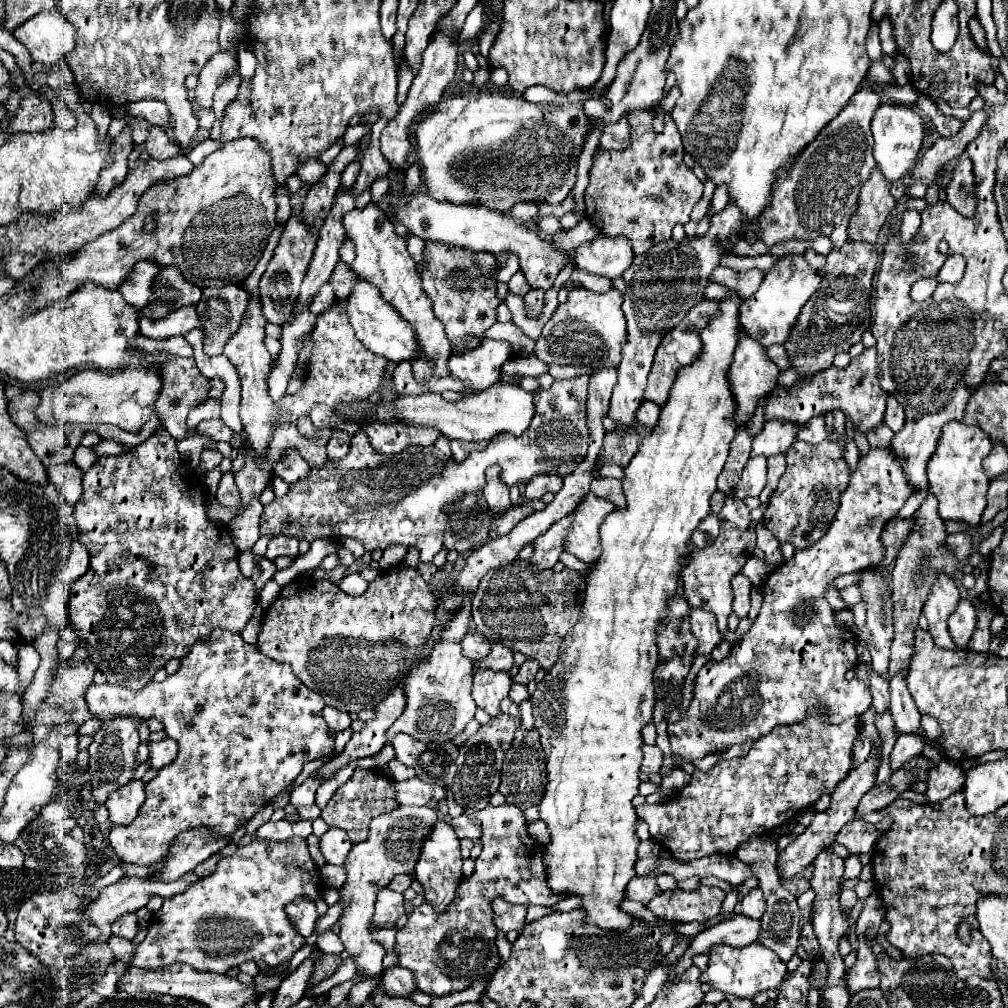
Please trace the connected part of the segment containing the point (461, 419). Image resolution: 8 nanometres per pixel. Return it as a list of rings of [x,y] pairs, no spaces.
[[[496,382],[492,388],[476,394],[476,396],[462,396],[458,402],[446,402],[440,394],[422,394],[422,396],[400,396],[396,400],[396,408],[384,408],[378,404],[370,416],[380,414],[382,420],[394,420],[400,418],[406,424],[418,424],[418,426],[434,426],[438,428],[446,438],[458,438],[468,442],[480,442],[480,440],[492,440],[492,436],[498,434],[512,434],[520,436],[532,416],[534,416],[534,396],[520,386],[514,384],[502,384]]]

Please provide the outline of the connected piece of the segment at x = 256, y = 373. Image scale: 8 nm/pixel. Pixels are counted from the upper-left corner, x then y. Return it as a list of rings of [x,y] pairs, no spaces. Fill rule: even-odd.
[[[248,294],[250,302],[248,302],[248,312],[244,314],[244,320],[238,328],[238,332],[228,340],[226,348],[224,348],[224,356],[228,356],[228,360],[236,366],[238,376],[240,376],[240,384],[242,384],[242,402],[240,402],[240,418],[244,424],[244,430],[248,434],[248,444],[254,448],[256,454],[260,454],[260,460],[264,460],[266,456],[266,448],[270,442],[270,436],[274,432],[274,400],[268,394],[268,374],[270,374],[270,362],[272,356],[264,346],[264,326],[266,326],[266,316],[262,314],[260,308],[260,294]]]

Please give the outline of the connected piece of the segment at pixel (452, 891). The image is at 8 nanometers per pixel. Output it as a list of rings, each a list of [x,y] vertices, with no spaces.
[[[438,820],[434,830],[428,834],[422,846],[420,860],[416,864],[416,880],[424,888],[424,902],[432,904],[438,912],[446,912],[448,904],[456,900],[456,888],[462,880],[462,856],[460,856],[460,842],[446,822]]]

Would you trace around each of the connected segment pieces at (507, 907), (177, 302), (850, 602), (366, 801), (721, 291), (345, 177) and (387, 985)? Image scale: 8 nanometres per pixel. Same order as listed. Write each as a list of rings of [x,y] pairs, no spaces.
[[[496,896],[496,900],[492,900],[492,910],[494,910],[494,924],[496,924],[496,928],[502,930],[502,932],[522,930],[522,928],[524,928],[526,908],[528,908],[528,906],[508,904],[506,900],[500,900],[500,896]]]
[[[160,266],[152,296],[148,298],[148,304],[138,312],[138,318],[148,316],[152,320],[162,320],[176,308],[196,304],[200,300],[200,294],[202,290],[196,284],[184,280],[182,272],[176,266]]]
[[[853,584],[852,586],[840,590],[840,597],[851,608],[861,601],[860,589],[857,585]]]
[[[358,768],[352,778],[340,786],[330,802],[322,808],[320,818],[330,826],[330,828],[340,828],[348,834],[352,844],[364,842],[368,836],[368,824],[372,818],[390,812],[392,808],[398,808],[398,802],[394,800],[394,778],[388,772],[382,772],[378,768],[374,770],[362,770]]]
[[[708,284],[706,286],[706,290],[704,290],[704,298],[706,300],[720,300],[720,296],[726,296],[726,292],[728,292],[728,288],[726,286],[722,286],[722,284]]]
[[[352,162],[348,164],[348,168],[342,172],[342,184],[340,184],[340,190],[346,190],[346,188],[352,188],[354,182],[356,182],[356,176],[360,172],[360,162]]]
[[[400,966],[386,968],[382,974],[382,988],[386,990],[388,996],[410,998],[410,994],[416,990],[414,974],[408,972],[406,968],[400,968]]]

